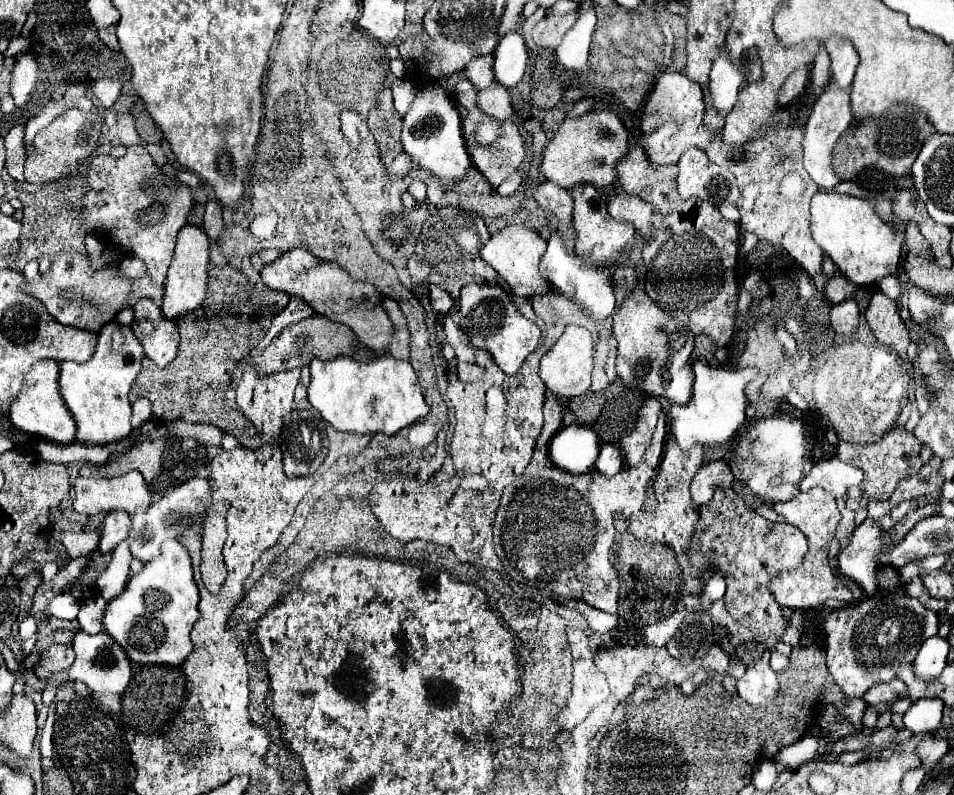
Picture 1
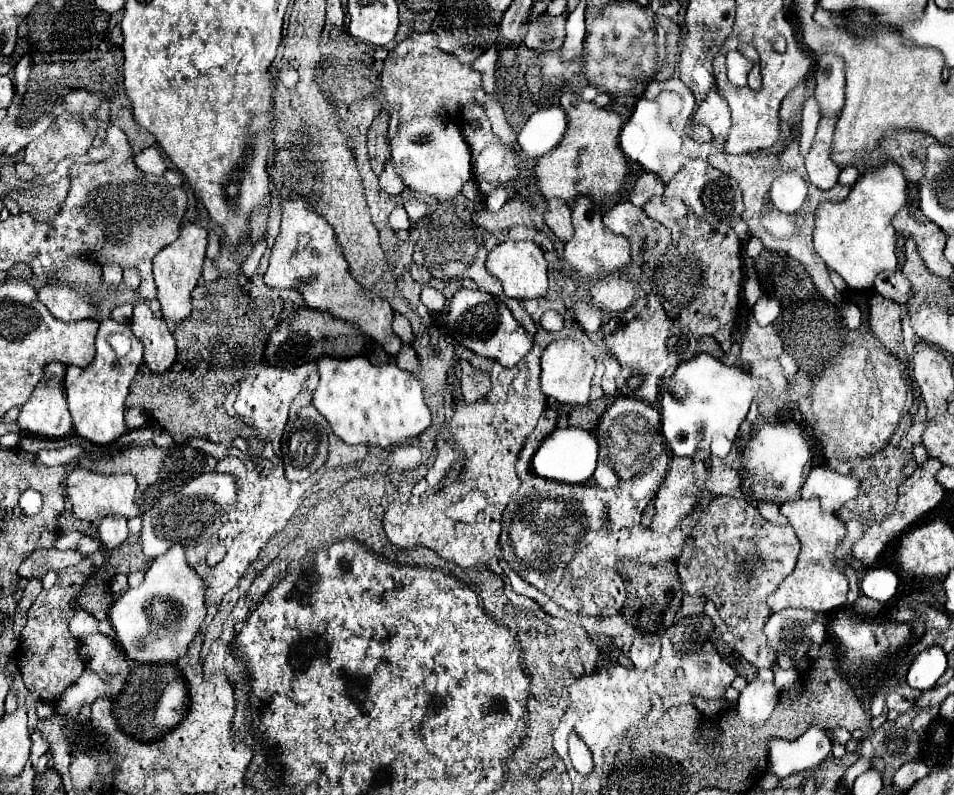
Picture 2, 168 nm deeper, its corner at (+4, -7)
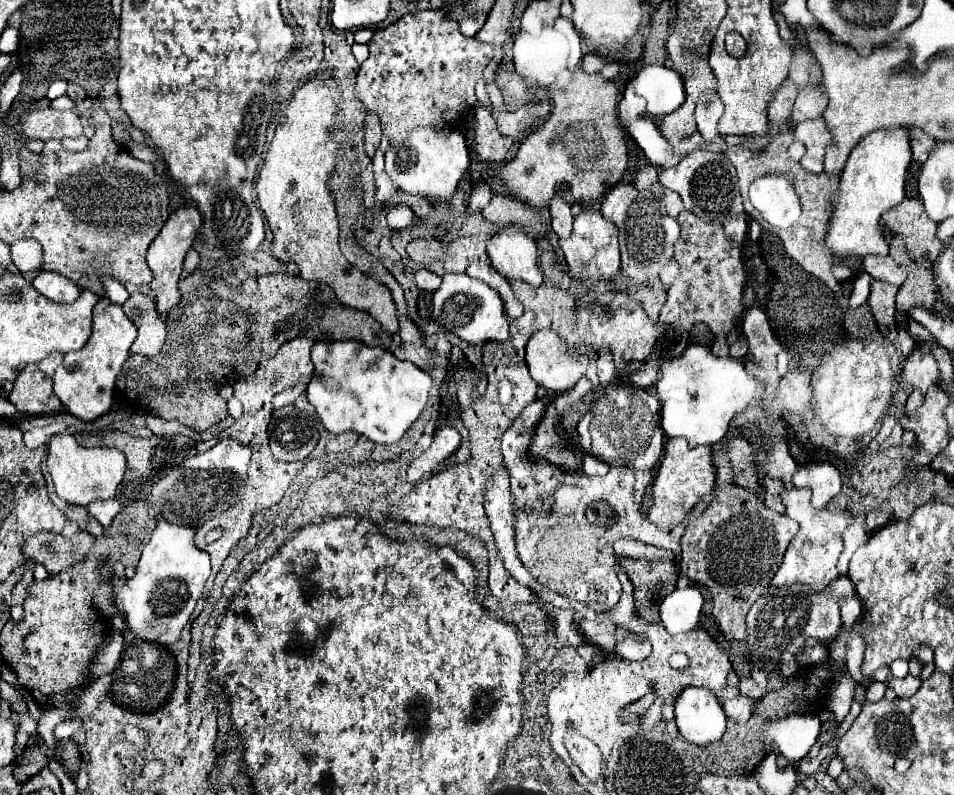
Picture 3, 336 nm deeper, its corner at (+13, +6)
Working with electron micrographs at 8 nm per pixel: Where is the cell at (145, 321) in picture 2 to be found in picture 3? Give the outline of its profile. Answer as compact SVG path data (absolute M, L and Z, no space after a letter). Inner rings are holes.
M133 293L125 301L123 311L139 331L137 339L131 345L131 353L139 353L145 357L157 355L165 343L167 329L161 315L155 309L153 299L143 293Z

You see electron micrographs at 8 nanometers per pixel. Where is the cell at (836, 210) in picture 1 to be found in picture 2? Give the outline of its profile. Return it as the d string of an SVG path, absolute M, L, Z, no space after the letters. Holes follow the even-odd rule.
M880 164L878 168L860 174L850 190L850 196L842 202L824 202L816 210L814 248L826 262L826 266L838 272L852 290L868 290L874 284L874 276L882 270L896 270L896 232L892 218L908 204L906 178L898 164Z

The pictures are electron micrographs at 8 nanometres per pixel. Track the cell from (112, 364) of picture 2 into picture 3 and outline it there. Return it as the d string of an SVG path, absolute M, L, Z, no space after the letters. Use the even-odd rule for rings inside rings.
M105 297L99 299L99 303L93 307L93 333L89 341L83 349L67 353L53 375L53 391L71 415L81 421L95 421L111 411L115 379L129 357L129 349L135 337L137 329L125 317L121 305L115 305Z

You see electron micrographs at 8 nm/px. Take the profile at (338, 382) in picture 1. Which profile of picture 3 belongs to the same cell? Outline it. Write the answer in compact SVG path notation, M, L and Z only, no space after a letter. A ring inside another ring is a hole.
M319 341L311 349L311 361L315 375L307 385L307 399L331 433L355 431L375 443L391 445L399 441L399 435L403 437L427 403L431 377L385 349L367 347L359 341Z

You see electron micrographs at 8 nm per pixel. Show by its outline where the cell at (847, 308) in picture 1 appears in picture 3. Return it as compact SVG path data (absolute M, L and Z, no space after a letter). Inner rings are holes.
M861 273L853 285L853 293L849 297L849 307L859 307L867 301L869 297L869 285L871 285L871 277L867 273Z

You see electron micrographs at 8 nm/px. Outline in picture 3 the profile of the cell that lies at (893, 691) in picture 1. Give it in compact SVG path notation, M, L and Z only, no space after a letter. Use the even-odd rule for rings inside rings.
M907 675L905 679L897 679L897 677L891 677L887 681L887 685L891 689L895 689L897 697L911 697L917 693L919 685L921 685L921 679L919 677L913 677L913 675Z

